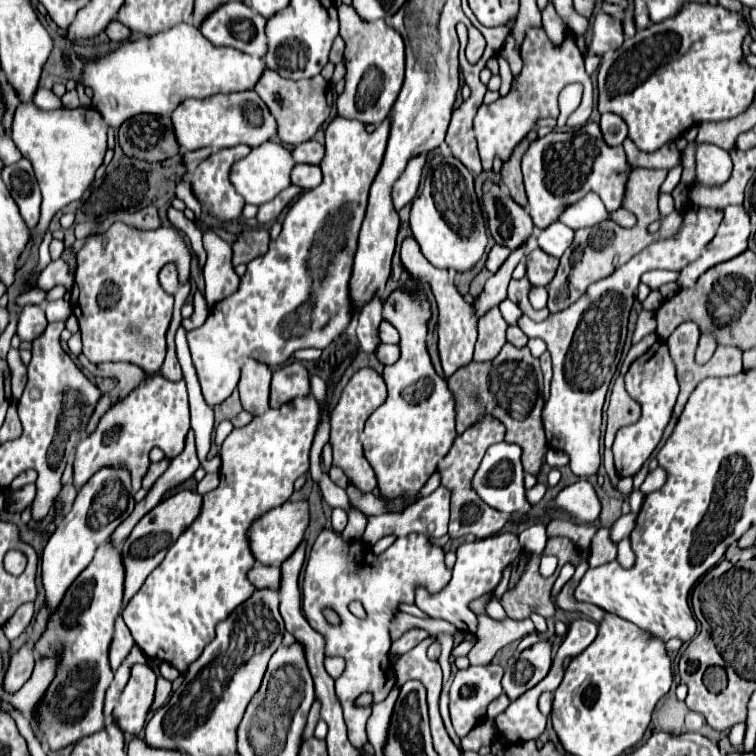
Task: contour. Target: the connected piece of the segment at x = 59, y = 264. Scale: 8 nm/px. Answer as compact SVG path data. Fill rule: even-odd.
M57 259L57 261L51 261L39 275L37 279L37 285L45 291L49 291L51 287L63 283L67 289L71 289L73 285L73 279L69 277L69 265L63 261L63 259Z

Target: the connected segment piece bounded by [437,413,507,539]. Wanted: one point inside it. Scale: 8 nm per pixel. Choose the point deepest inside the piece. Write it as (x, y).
(469, 513)

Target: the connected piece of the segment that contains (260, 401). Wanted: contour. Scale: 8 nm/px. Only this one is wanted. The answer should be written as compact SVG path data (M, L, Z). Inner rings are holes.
M247 359L241 369L239 379L239 393L243 409L261 415L269 407L269 383L271 383L271 367L263 365L261 361Z

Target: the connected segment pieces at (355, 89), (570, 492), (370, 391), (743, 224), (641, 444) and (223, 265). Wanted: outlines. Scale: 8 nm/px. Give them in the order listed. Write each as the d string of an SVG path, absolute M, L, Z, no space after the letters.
M339 5L339 23L341 23L341 37L345 39L345 67L347 67L347 75L345 75L345 89L336 98L336 106L338 115L348 119L359 119L361 123L383 123L389 117L389 111L399 95L401 83L404 81L405 74L405 45L401 35L387 27L385 21L371 21L371 23L363 23L359 19L359 15L355 13L355 9L351 9L351 5Z
M579 479L577 483L565 487L553 499L553 507L581 523L593 523L601 511L601 503L595 495L595 489L587 479Z
M359 369L351 381L347 383L337 407L331 413L331 449L333 449L333 465L341 467L345 471L345 475L349 477L351 485L355 485L361 493L371 493L377 489L377 477L375 471L371 469L371 463L365 459L363 455L363 445L361 445L361 431L365 421L369 419L369 415L383 405L383 401L387 399L387 385L383 381L383 377L373 371L373 369Z
M729 205L723 211L723 221L715 237L707 243L707 249L687 265L679 275L679 287L691 287L695 281L713 265L737 257L739 251L747 249L749 239L749 215L743 205Z
M657 341L645 355L633 361L633 365L629 367L625 375L625 389L641 405L641 417L635 425L627 425L619 429L615 443L613 443L613 455L615 455L615 469L619 477L633 477L649 459L653 449L657 447L663 435L663 429L669 423L677 395L679 395L679 381L675 377L675 365L671 361L665 341Z
M205 229L203 245L207 251L207 263L203 267L205 275L205 299L209 307L223 301L223 297L235 293L239 287L239 275L233 269L231 257L233 249L227 241L223 241L213 229Z

